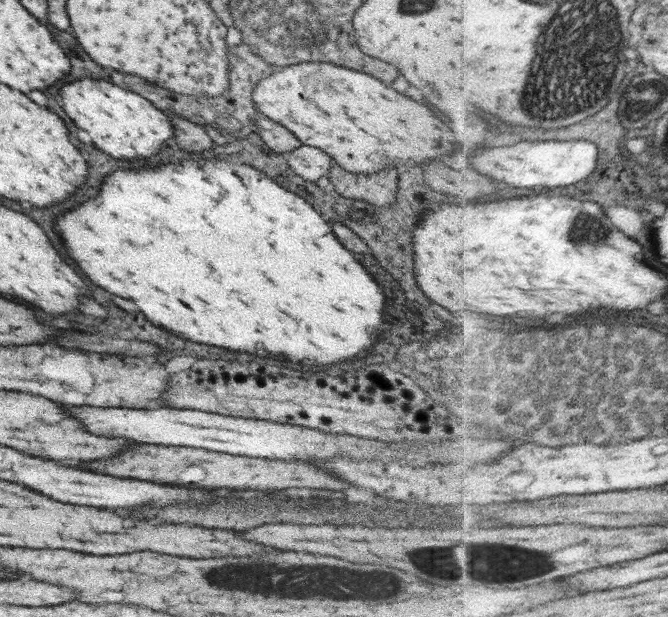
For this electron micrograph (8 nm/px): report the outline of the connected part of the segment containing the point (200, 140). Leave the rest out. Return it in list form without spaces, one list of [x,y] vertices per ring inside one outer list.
[[[172,110],[162,111],[171,118],[175,141],[186,152],[195,154],[196,152],[204,152],[204,150],[214,146],[214,141],[205,131],[204,126],[182,118],[180,115],[174,114]]]

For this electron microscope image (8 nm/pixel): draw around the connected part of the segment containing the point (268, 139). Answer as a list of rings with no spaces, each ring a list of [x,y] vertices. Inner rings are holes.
[[[258,112],[255,115],[255,123],[261,139],[274,152],[290,152],[302,145],[302,142],[296,138],[293,132],[290,132],[290,130],[279,122],[268,118],[265,114]]]

